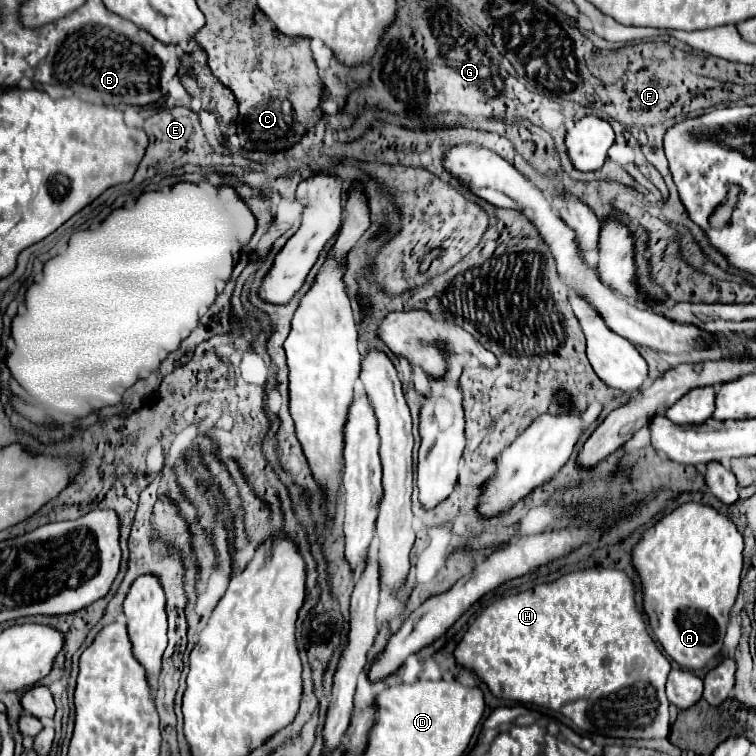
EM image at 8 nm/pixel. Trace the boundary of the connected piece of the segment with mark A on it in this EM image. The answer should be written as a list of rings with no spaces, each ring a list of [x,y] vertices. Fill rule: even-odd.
[[[685,502],[645,530],[641,540],[631,550],[631,562],[641,580],[643,612],[647,614],[663,650],[683,668],[703,668],[721,652],[725,626],[741,582],[743,536],[735,524],[711,506]]]

